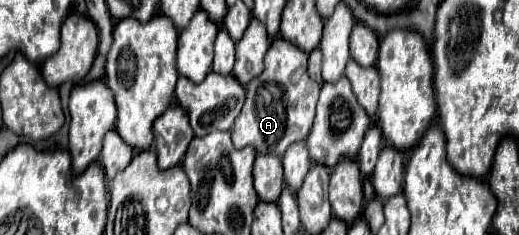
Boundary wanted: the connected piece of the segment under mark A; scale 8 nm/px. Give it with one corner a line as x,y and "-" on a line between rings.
280,37
272,41
264,57
266,67
256,79
248,83
246,103
232,127
232,141
238,149
252,145
258,153
282,157
292,143
304,141
308,137
316,113
320,85
308,77
306,59
308,55
290,41

